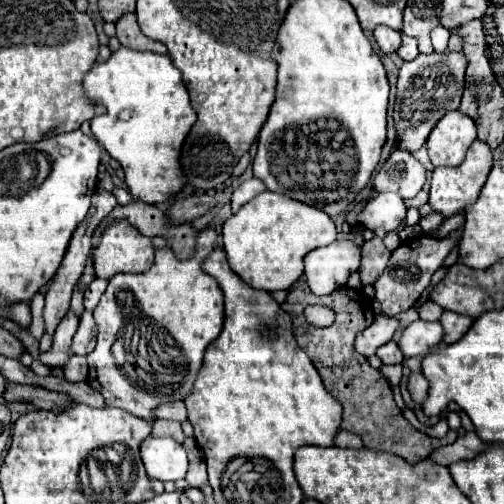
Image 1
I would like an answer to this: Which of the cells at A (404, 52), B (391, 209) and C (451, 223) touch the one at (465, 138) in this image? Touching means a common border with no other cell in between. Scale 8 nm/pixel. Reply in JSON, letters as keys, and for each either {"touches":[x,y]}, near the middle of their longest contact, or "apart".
{"A":"apart","B":"apart","C":"apart"}

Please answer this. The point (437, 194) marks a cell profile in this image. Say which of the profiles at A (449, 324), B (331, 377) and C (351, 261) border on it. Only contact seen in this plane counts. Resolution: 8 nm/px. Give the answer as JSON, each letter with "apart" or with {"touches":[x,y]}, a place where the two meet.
{"A":"apart","B":"apart","C":"apart"}

